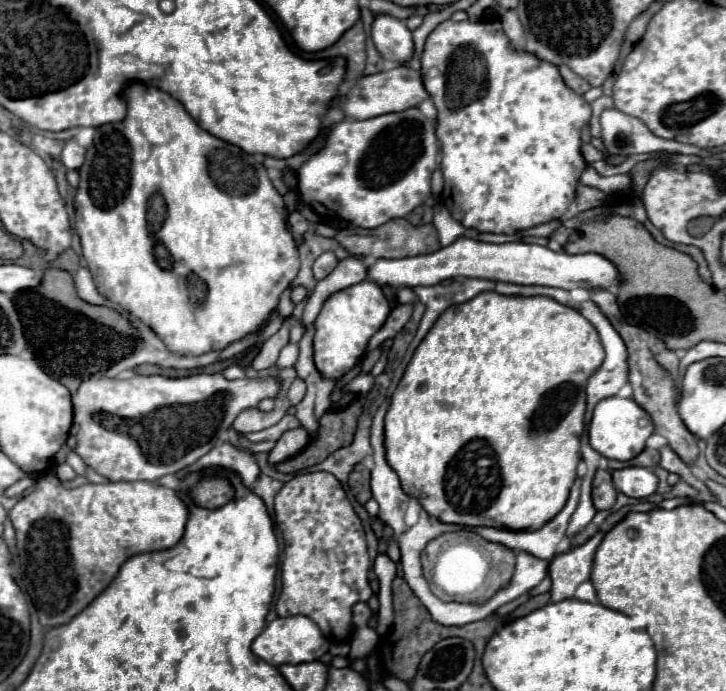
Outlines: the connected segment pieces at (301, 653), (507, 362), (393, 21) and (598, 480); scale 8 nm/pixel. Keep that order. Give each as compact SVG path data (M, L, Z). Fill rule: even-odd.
M288 616L270 622L264 628L264 632L252 642L252 652L272 666L282 666L320 660L328 652L328 646L330 640L324 638L324 634L320 634L320 628L308 616Z
M480 292L476 298L460 304L460 306L450 306L438 320L436 324L432 326L432 330L424 336L424 340L420 342L420 346L414 350L414 356L392 396L392 402L390 402L390 408L386 412L386 426L384 426L384 434L386 434L386 460L388 464L392 466L392 470L396 470L396 474L400 476L400 482L402 482L402 490L416 498L424 510L430 514L430 516L436 516L438 520L442 522L448 522L448 524L460 524L460 526L494 526L494 528L510 528L510 530L538 530L540 526L544 526L546 522L550 522L566 504L568 500L568 492L576 480L576 466L578 466L578 460L580 460L580 436L584 432L584 412L586 412L586 382L588 378L600 368L604 360L604 348L602 348L602 342L600 342L600 336L596 332L596 328L574 308L570 306L564 306L560 302L556 302L554 298L548 298L548 296L504 296L504 294L496 294L496 292Z
M384 14L376 16L372 24L372 40L376 44L376 50L388 62L408 64L414 56L412 32L398 18L384 16Z
M598 470L592 486L592 502L596 510L610 510L616 502L616 488L612 484L612 476L606 470Z

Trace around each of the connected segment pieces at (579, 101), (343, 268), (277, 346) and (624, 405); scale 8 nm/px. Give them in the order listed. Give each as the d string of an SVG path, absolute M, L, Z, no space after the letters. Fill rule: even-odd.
M446 20L446 22L438 24L426 40L426 46L422 52L422 80L424 80L428 94L432 96L434 104L436 104L436 108L438 108L436 134L438 134L438 140L442 144L442 150L444 150L444 158L442 158L444 190L440 194L440 200L446 208L450 208L450 214L464 228L476 228L480 232L496 232L496 234L516 234L520 230L528 230L528 228L534 228L534 226L540 226L540 224L546 224L546 222L552 222L552 220L558 220L560 216L564 216L568 206L574 202L580 174L586 168L586 160L580 152L580 144L582 144L580 130L590 120L590 104L580 94L572 92L564 84L564 80L560 78L560 72L554 64L542 62L528 52L512 50L498 20L482 20L482 22Z
M348 256L346 260L338 262L336 270L332 274L328 274L324 280L320 280L316 284L314 292L308 296L306 306L304 306L304 314L302 314L302 326L308 328L308 326L314 324L322 304L328 300L330 294L366 280L366 274L368 274L366 266L354 256Z
M286 320L286 322L282 324L282 328L262 344L262 348L258 350L258 354L254 356L254 360L252 360L250 366L252 366L254 370L264 370L264 368L274 366L276 360L278 360L280 350L288 344L288 332L290 332L290 322Z
M618 396L606 398L596 404L594 416L592 416L592 422L588 428L590 446L596 452L600 452L604 458L622 460L622 462L628 462L636 454L640 454L640 450L646 448L646 440L652 436L652 432L654 432L654 424L652 424L652 418L648 416L648 412L644 408L640 408L634 400L618 398Z

